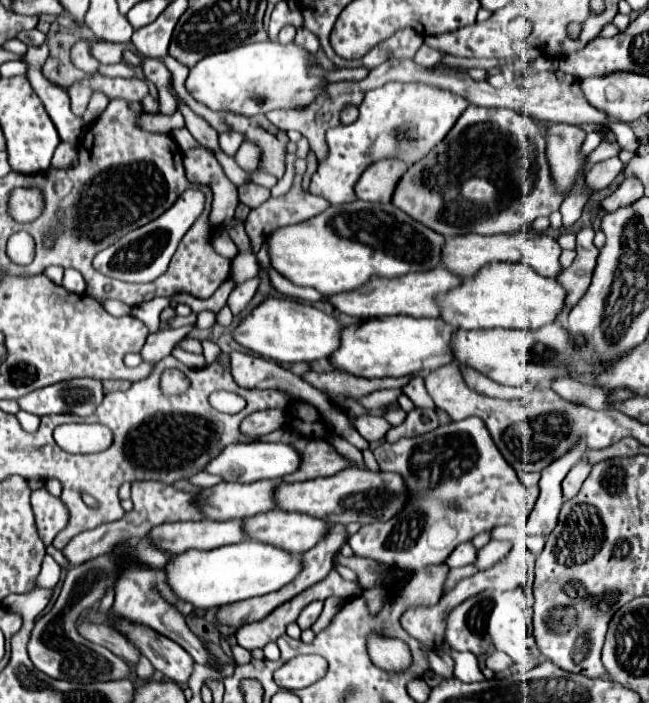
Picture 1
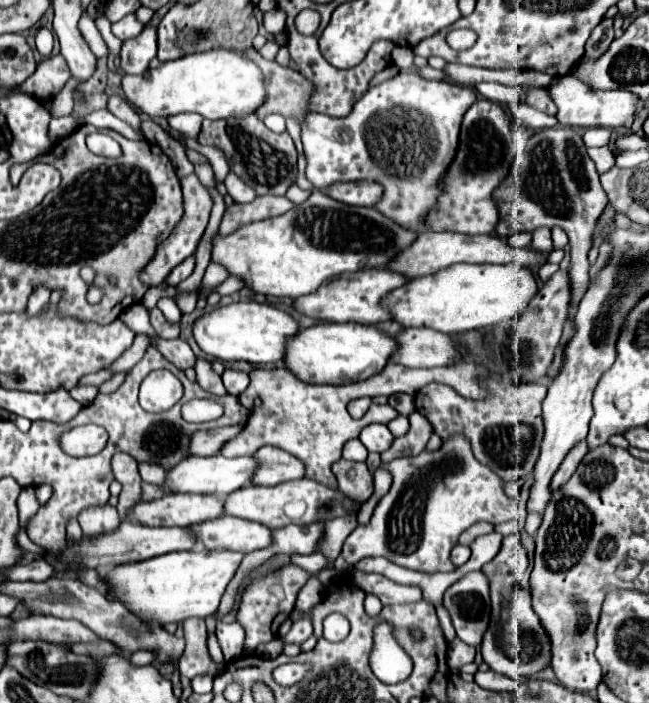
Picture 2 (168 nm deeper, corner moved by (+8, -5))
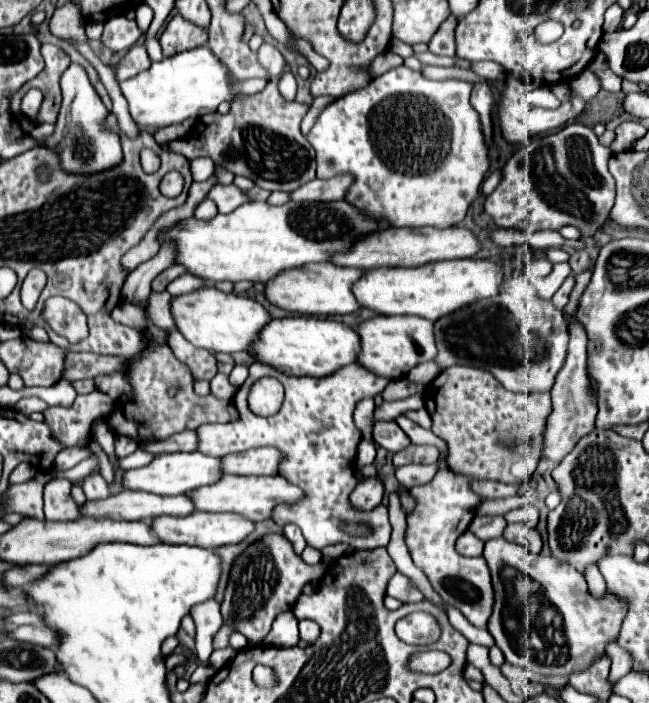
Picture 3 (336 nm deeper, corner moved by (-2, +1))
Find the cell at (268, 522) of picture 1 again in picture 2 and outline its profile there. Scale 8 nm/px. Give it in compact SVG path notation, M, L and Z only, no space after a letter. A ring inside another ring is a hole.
M235 516L217 518L213 522L205 522L201 526L191 526L201 534L201 544L209 550L237 550L237 552L253 552L259 548L267 548L273 542L273 532L251 520L241 520Z

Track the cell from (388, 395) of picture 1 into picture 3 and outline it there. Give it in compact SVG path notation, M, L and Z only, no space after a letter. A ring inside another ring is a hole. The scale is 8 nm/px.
M361 400L355 408L355 414L353 414L353 420L355 420L355 425L361 432L363 440L373 440L371 438L371 430L373 430L373 412L375 412L375 404L373 400Z

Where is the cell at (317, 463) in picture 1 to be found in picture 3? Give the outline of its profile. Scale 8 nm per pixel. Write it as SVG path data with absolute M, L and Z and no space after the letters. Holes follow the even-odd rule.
M255 448L241 454L227 454L221 458L221 470L227 474L255 474L273 476L277 472L281 452L275 448Z

